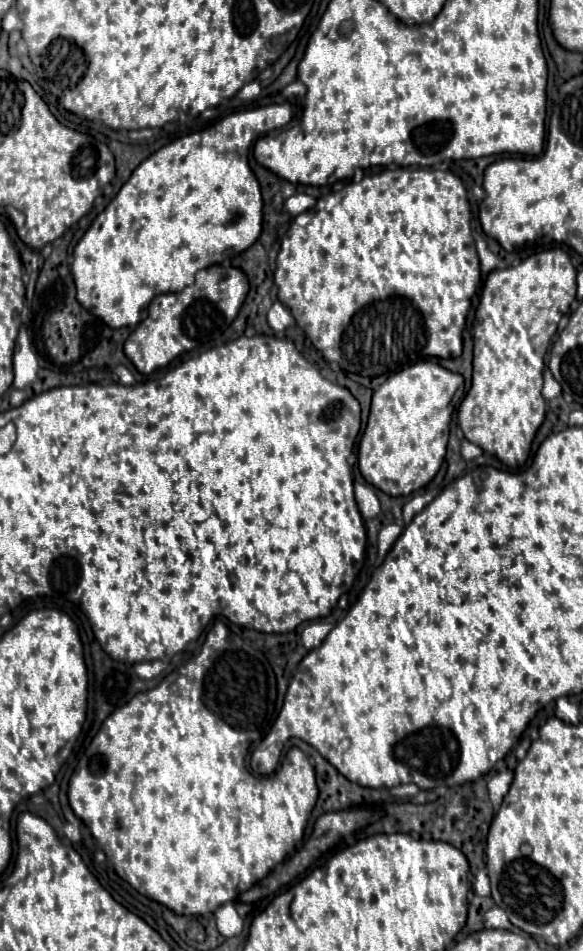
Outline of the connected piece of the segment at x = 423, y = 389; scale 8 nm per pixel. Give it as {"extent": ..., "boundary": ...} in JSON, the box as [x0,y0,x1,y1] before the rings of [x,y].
{"extent":[359,361,463,495],"boundary":[[[419,361],[373,391],[371,413],[359,441],[359,471],[363,479],[387,495],[409,495],[427,485],[439,471],[451,421],[451,399],[463,383],[459,373],[451,373],[433,361]]]}

